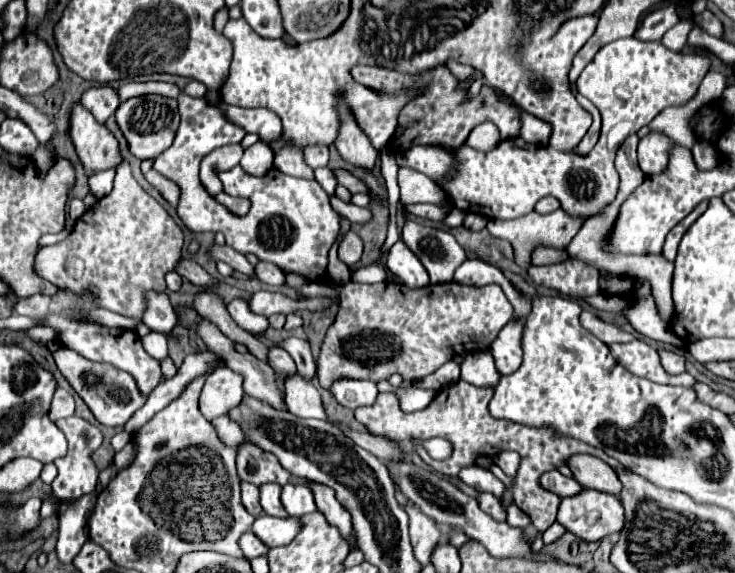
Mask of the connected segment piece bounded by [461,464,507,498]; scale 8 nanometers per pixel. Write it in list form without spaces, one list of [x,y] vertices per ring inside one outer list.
[[[477,464],[463,468],[463,470],[461,470],[461,478],[463,478],[463,482],[465,482],[467,486],[477,488],[479,492],[491,492],[491,494],[495,494],[497,498],[503,498],[505,490],[507,490],[501,480],[497,480],[489,470],[485,470],[485,468],[477,466]]]

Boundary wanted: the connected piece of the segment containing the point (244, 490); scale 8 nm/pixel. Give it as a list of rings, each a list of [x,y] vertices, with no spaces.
[[[241,482],[241,496],[243,496],[243,506],[257,518],[263,508],[259,504],[259,488],[249,482]]]

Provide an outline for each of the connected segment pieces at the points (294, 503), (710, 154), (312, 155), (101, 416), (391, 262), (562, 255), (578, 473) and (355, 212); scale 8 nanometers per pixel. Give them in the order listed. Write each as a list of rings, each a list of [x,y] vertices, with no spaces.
[[[291,482],[285,484],[281,492],[281,502],[289,516],[305,516],[317,512],[313,492],[307,486],[295,486]]]
[[[697,140],[695,146],[691,148],[693,152],[693,160],[697,164],[699,170],[711,170],[719,164],[719,158],[717,158],[717,150],[711,142],[703,142],[703,140]]]
[[[319,144],[307,146],[307,148],[305,148],[305,162],[307,162],[311,168],[323,166],[323,146],[319,146]]]
[[[67,348],[55,350],[53,358],[55,358],[55,364],[59,366],[59,372],[67,378],[67,382],[83,398],[83,402],[89,406],[93,416],[105,426],[123,426],[147,400],[147,396],[139,392],[137,382],[129,372],[123,372],[113,366],[97,364],[97,362],[87,362],[87,358]]]
[[[403,240],[395,242],[387,252],[387,268],[409,288],[423,288],[429,284],[427,270],[423,270],[423,264],[415,258]]]
[[[539,248],[539,250],[533,250],[531,264],[543,266],[543,264],[557,264],[557,262],[561,262],[561,260],[567,260],[567,252],[565,252],[565,250]]]
[[[573,454],[569,458],[567,466],[573,470],[575,480],[583,488],[599,490],[599,492],[613,494],[613,496],[619,496],[621,490],[623,490],[623,484],[619,484],[619,478],[617,478],[615,470],[595,456]]]
[[[333,196],[331,198],[331,204],[333,204],[333,208],[339,212],[339,214],[343,214],[343,216],[347,216],[349,220],[351,220],[351,224],[367,224],[369,220],[371,220],[371,208],[359,208],[359,206],[355,206],[355,204],[347,204],[347,202],[341,202],[337,196]]]

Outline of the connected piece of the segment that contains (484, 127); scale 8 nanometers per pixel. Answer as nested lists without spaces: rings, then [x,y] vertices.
[[[487,120],[483,124],[477,124],[475,130],[471,130],[471,134],[469,134],[467,140],[469,140],[469,146],[473,146],[475,150],[489,150],[491,146],[499,144],[501,134],[495,128],[495,124]]]

